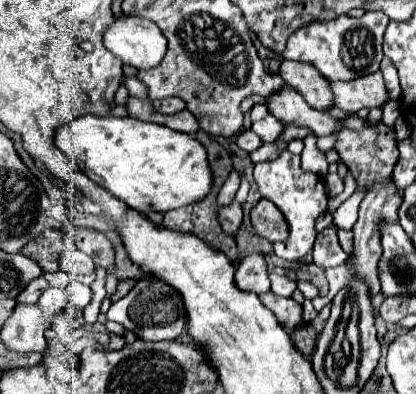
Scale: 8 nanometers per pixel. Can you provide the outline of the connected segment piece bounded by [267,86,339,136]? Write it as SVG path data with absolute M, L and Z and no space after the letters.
M283 86L277 92L273 92L267 98L267 108L269 114L275 116L283 126L289 124L307 126L313 130L315 136L327 136L339 126L337 118L331 118L327 112L319 112L311 108L303 100L303 96L291 86Z

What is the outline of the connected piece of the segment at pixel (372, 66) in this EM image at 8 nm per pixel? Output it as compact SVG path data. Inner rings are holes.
M377 10L365 12L361 18L341 14L333 20L315 20L301 26L289 36L287 46L283 50L283 58L313 64L329 82L355 80L359 76L373 74L379 70L379 64L383 60L381 44L387 24L389 16Z

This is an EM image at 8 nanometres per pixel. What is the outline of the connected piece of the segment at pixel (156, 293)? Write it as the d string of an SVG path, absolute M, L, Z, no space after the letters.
M141 278L121 300L113 302L107 320L119 322L125 326L125 330L135 332L139 338L155 342L155 340L175 340L185 332L185 318L183 318L183 302L179 300L179 294L171 288L167 288L159 280Z

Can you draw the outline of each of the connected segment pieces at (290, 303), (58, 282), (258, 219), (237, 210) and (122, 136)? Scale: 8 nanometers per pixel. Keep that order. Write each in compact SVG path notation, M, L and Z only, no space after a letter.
M267 292L263 296L259 296L263 306L269 308L277 320L281 324L285 324L287 328L295 328L303 322L303 306L297 304L293 298L285 298L285 296L277 296L273 292Z
M59 270L59 272L55 272L55 274L43 274L43 278L45 278L47 282L51 282L51 286L57 286L57 288L67 286L67 282L69 282L67 272L63 272L63 270Z
M261 198L257 206L251 210L251 222L259 236L269 242L279 242L289 238L289 224L283 218L283 212L267 198Z
M231 202L229 206L219 208L219 212L217 212L217 220L219 220L223 232L227 232L227 234L235 234L237 228L241 226L243 210L241 210L241 206L239 206L237 202Z
M87 114L61 126L55 134L55 146L95 184L137 212L169 212L197 204L213 186L203 144L163 124L141 122L131 116L97 118Z

